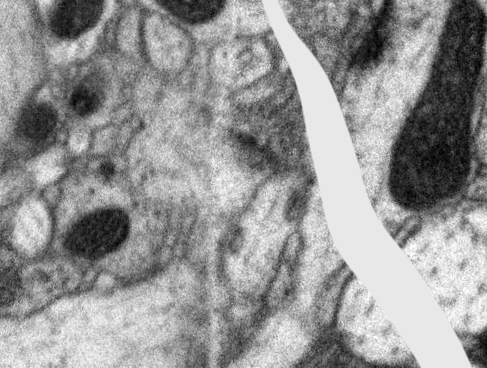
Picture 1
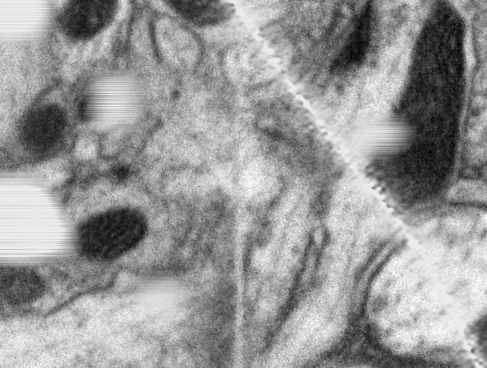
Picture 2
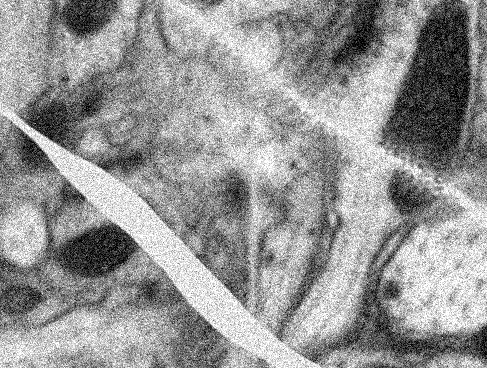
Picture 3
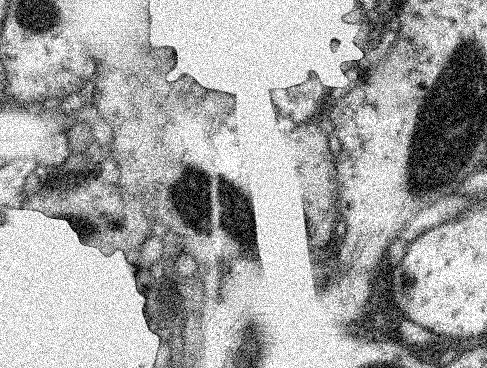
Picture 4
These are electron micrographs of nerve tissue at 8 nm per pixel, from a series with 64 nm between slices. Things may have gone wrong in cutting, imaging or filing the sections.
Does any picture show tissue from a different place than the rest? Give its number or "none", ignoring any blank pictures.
none

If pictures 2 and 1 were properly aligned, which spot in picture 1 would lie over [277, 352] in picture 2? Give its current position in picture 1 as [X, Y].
[250, 359]

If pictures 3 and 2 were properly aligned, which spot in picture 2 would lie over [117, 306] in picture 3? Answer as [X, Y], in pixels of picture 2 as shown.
[123, 292]

